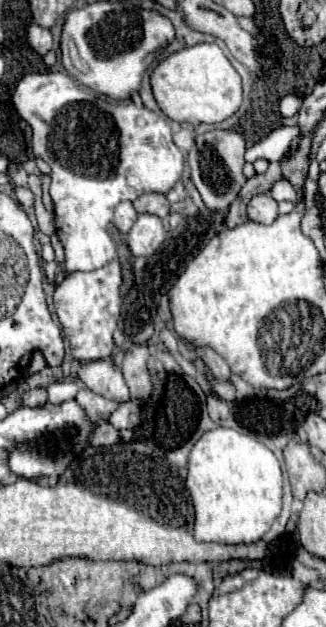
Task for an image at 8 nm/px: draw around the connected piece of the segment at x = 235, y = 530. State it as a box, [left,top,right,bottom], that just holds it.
[186,427,282,543]

